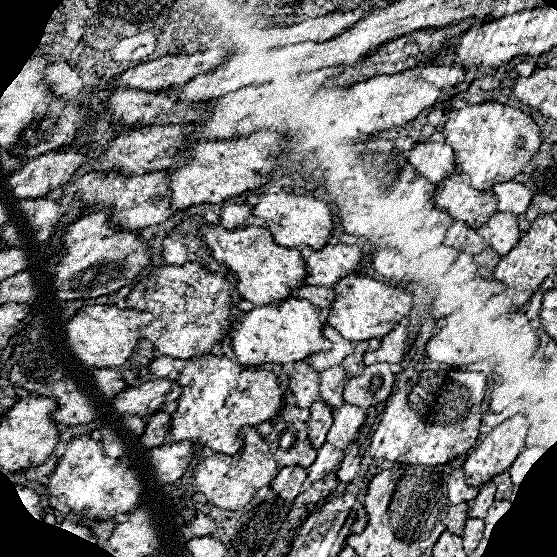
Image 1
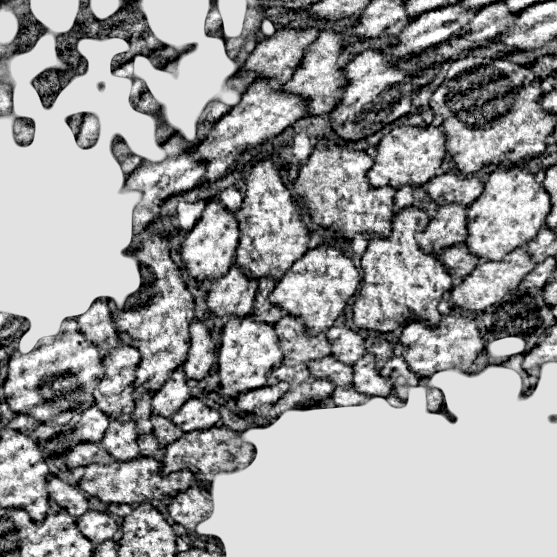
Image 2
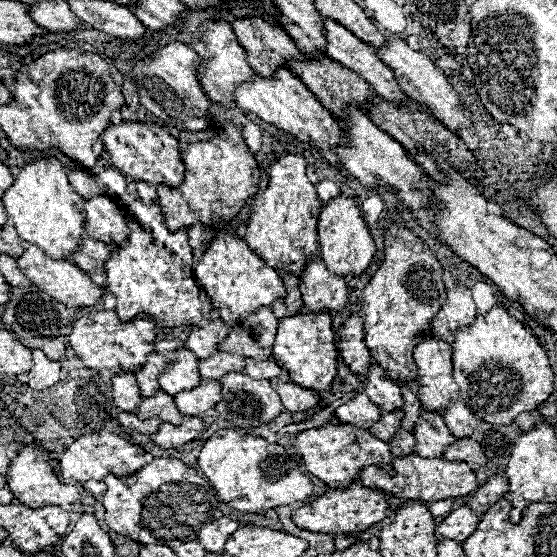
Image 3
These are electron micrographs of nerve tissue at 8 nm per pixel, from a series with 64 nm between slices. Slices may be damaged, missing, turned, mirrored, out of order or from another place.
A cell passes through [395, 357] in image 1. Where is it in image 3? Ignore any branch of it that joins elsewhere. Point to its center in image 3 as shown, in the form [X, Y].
[295, 399]

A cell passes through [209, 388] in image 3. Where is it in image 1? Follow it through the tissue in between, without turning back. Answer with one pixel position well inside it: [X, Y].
[349, 420]

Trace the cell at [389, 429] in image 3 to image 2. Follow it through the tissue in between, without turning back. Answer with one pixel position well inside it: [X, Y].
[164, 430]

